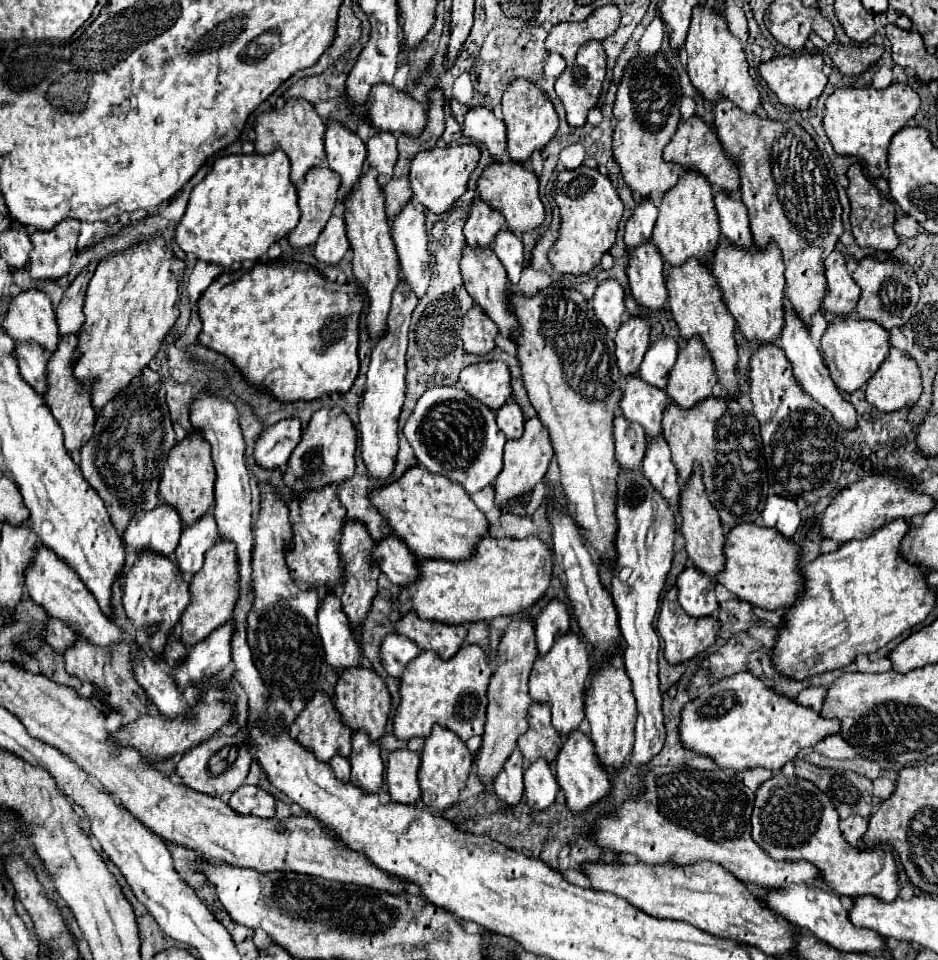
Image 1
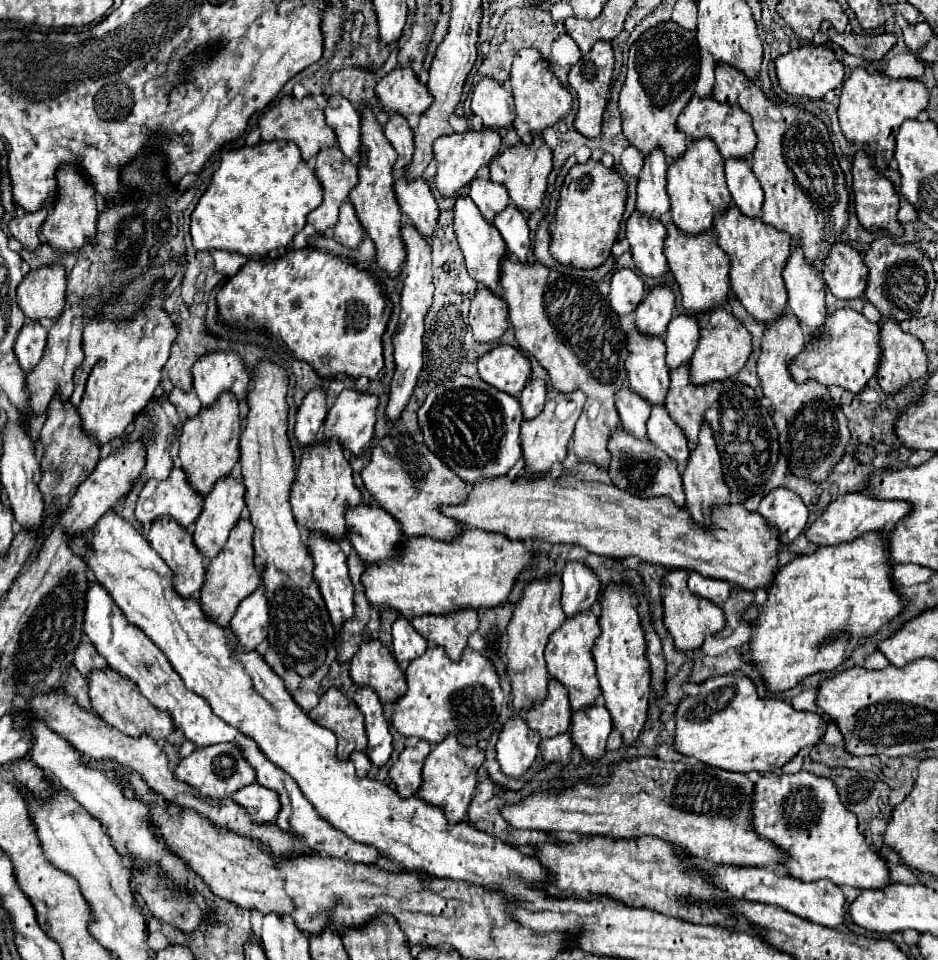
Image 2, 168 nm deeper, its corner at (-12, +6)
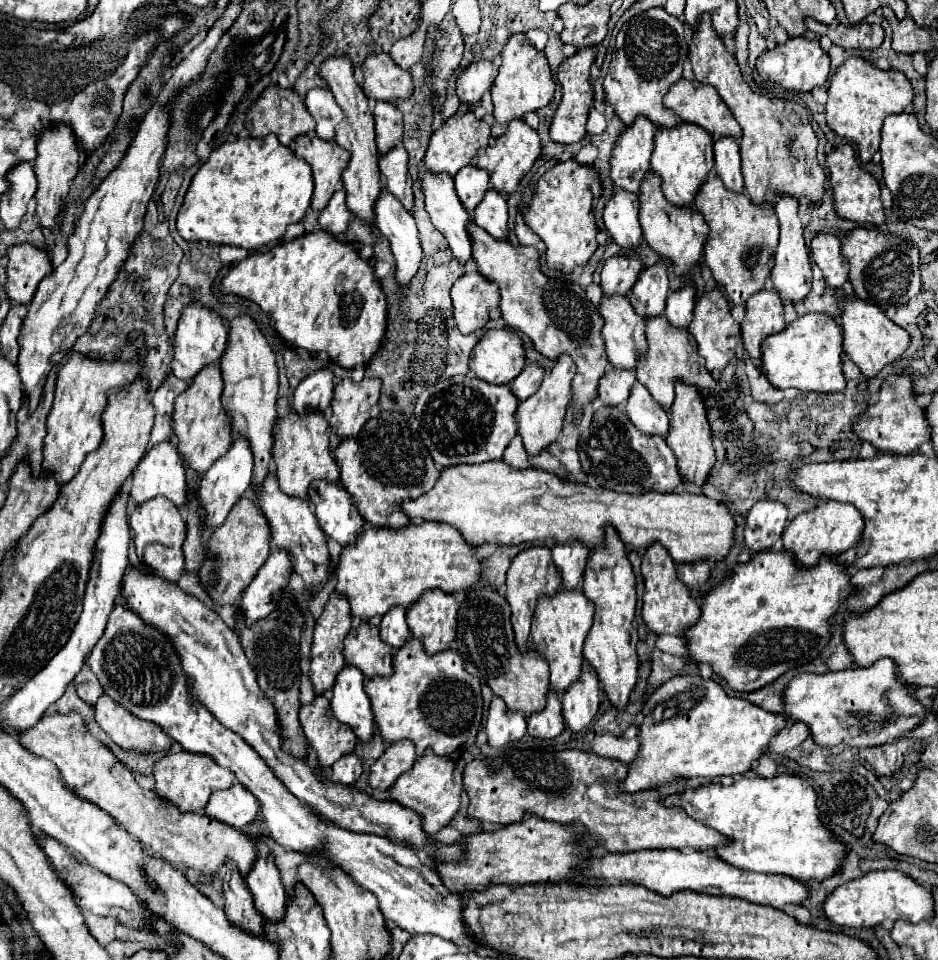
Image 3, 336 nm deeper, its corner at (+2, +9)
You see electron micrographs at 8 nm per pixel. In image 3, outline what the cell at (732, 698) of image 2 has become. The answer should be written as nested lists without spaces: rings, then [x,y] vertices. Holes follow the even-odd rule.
[[[676,675],[656,687],[646,699],[642,715],[644,719],[638,725],[640,747],[628,763],[626,779],[620,783],[626,793],[664,787],[676,777],[742,775],[754,759],[764,755],[772,735],[786,725],[786,717],[768,713],[746,699],[728,697],[716,681],[690,675]]]

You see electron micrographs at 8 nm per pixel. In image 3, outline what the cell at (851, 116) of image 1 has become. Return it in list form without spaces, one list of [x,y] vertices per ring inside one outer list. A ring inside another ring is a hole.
[[[848,57],[830,81],[826,123],[836,135],[850,139],[858,145],[858,155],[862,161],[872,161],[880,145],[882,121],[892,113],[904,111],[906,105],[912,103],[912,99],[912,85],[904,73],[896,69],[882,71],[876,65],[864,61],[862,57]]]

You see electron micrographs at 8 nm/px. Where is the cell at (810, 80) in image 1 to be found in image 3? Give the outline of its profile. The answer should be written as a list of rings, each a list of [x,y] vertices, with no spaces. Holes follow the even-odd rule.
[[[796,37],[796,39],[788,39],[784,45],[776,45],[776,49],[772,51],[764,51],[756,61],[756,69],[764,81],[774,81],[784,89],[806,93],[826,83],[828,71],[830,71],[830,57],[820,47],[818,39]]]

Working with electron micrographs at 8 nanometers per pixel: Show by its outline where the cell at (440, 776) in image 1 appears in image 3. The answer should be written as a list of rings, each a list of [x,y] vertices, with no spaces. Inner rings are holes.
[[[460,751],[450,755],[437,756],[434,753],[424,753],[408,773],[402,773],[400,779],[388,789],[390,801],[400,803],[402,807],[414,809],[422,817],[422,827],[428,835],[438,833],[442,827],[450,823],[460,807],[462,795],[462,773],[464,773],[464,759]]]

